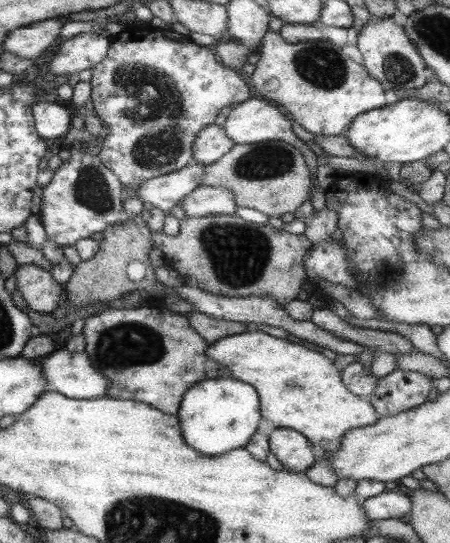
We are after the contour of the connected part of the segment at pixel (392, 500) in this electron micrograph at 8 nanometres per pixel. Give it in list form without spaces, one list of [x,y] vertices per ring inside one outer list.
[[[385,491],[376,497],[369,497],[360,505],[370,520],[404,519],[411,508],[408,497],[395,491]]]

